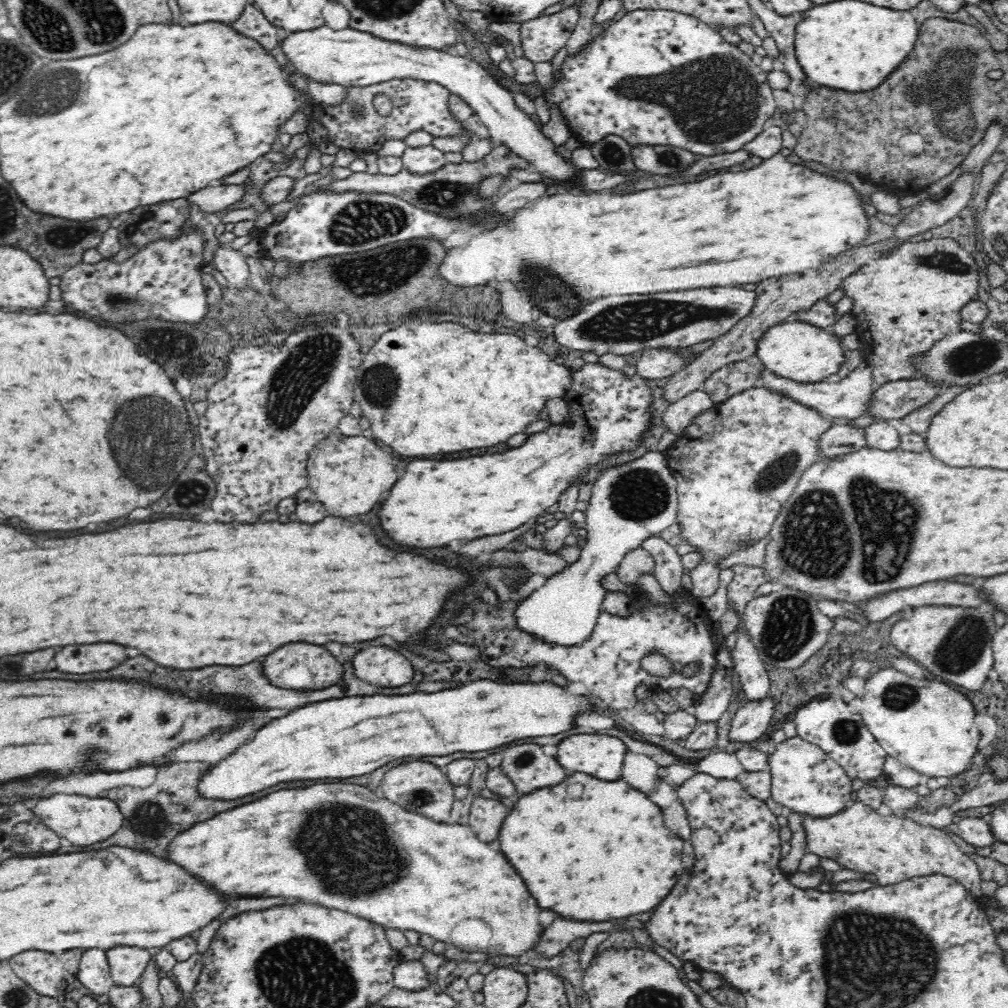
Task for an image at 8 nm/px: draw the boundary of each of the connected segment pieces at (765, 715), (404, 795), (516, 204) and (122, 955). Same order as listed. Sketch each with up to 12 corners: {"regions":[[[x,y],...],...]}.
{"regions":[[[771,697],[744,702],[734,714],[734,742],[766,732],[776,707]],[[432,762],[388,770],[384,796],[435,822],[451,821],[454,785]],[[546,180],[518,183],[494,202],[496,213],[518,211],[544,196]],[[112,948],[111,975],[135,986],[151,960],[148,949]]]}

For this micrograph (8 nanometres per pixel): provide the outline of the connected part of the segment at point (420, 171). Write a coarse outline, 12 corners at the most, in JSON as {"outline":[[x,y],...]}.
{"outline":[[431,145],[407,146],[404,168],[428,176],[448,163],[445,153]]}

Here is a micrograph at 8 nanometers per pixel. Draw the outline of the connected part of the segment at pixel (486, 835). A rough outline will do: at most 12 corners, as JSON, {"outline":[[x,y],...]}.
{"outline":[[478,796],[468,825],[492,842],[510,811],[500,800]]}

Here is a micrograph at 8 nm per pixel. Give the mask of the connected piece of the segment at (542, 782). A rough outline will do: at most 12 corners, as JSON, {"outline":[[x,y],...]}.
{"outline":[[540,744],[510,746],[500,766],[520,796],[568,778]]}

